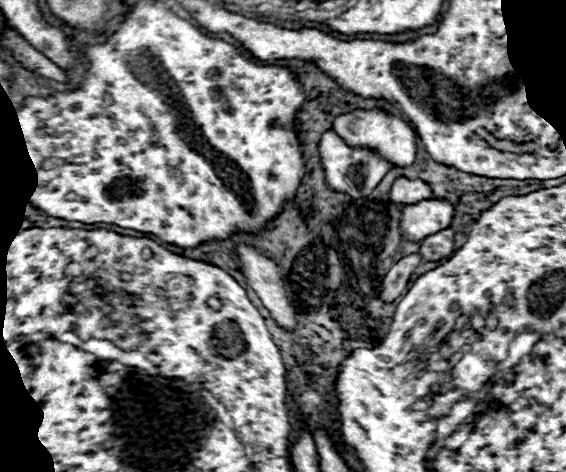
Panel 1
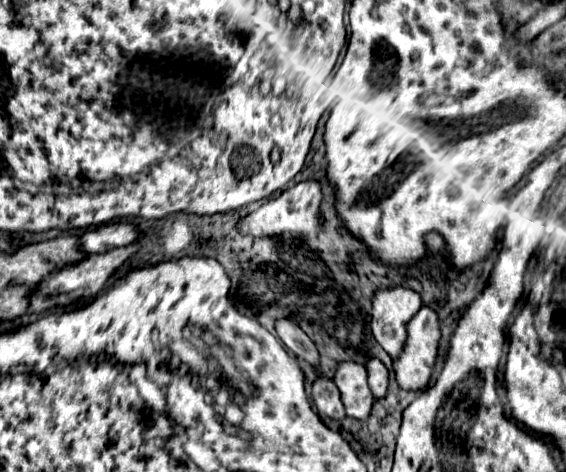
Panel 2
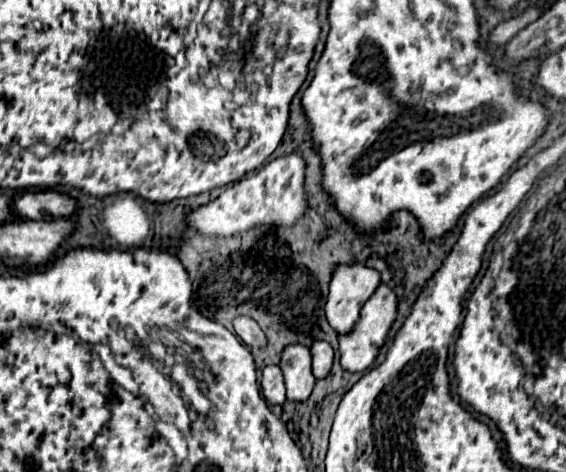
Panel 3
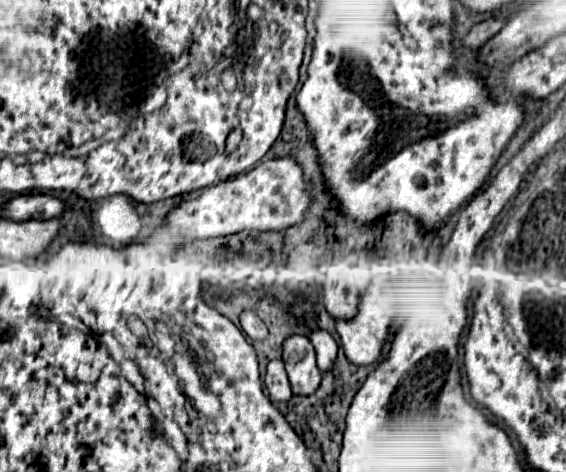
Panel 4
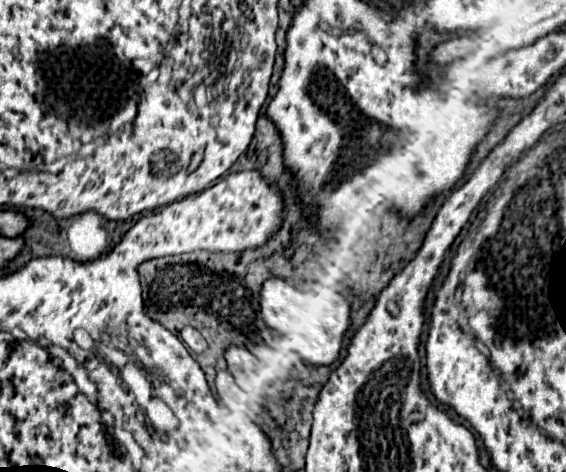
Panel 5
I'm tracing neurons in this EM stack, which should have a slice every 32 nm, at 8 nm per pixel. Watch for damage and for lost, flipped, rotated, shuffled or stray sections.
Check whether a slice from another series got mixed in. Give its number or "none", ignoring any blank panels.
none

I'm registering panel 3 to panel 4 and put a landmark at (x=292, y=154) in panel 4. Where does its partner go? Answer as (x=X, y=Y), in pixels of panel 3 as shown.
(x=298, y=146)

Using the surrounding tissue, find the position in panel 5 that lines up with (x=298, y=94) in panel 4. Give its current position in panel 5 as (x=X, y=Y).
(x=266, y=108)

